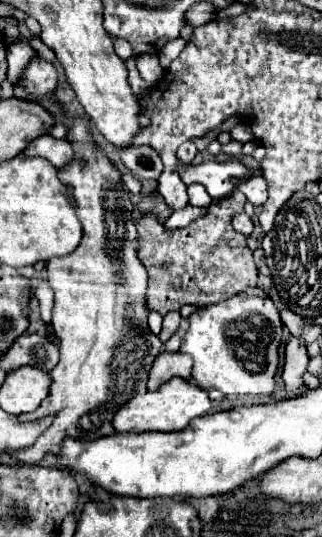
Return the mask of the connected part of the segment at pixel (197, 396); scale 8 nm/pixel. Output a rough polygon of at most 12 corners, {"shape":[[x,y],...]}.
{"shape":[[181,377],[137,393],[113,417],[125,431],[181,431],[211,413]]}

